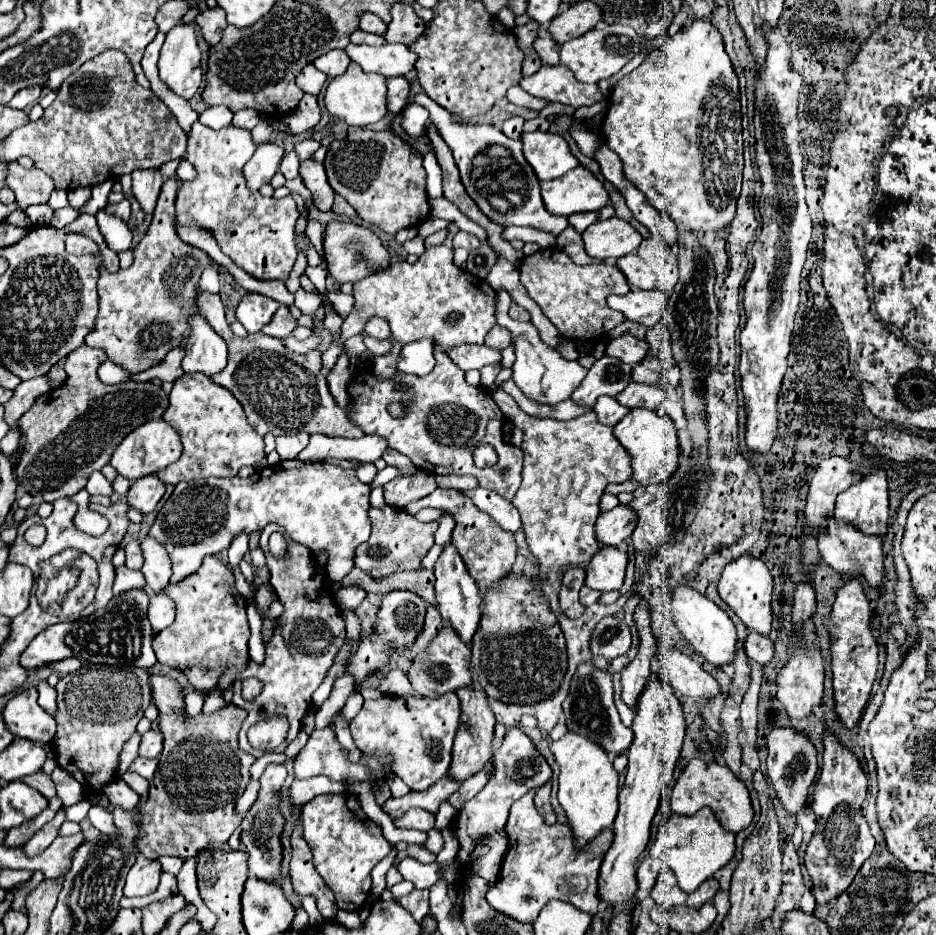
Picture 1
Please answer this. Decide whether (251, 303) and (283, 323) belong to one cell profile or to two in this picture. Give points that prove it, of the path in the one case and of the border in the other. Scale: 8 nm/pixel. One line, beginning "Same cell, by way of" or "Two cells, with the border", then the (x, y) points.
Two cells, with the border (261, 331), (261, 329), (266, 324), (268, 324), (268, 322), (270, 322), (270, 320), (274, 317), (276, 310), (278, 310), (278, 308), (281, 305)

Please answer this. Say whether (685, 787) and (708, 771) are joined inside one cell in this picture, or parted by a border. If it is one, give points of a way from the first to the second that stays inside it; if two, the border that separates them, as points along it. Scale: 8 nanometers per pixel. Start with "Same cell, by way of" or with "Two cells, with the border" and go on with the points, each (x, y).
Same cell, by way of (698, 777)

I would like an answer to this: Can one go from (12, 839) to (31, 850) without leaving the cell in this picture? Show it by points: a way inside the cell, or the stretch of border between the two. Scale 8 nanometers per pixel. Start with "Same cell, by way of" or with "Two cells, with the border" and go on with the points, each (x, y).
Two cells, with the border (23, 845), (27, 844), (28, 840), (32, 839), (42, 829), (44, 824), (53, 819), (55, 812)

